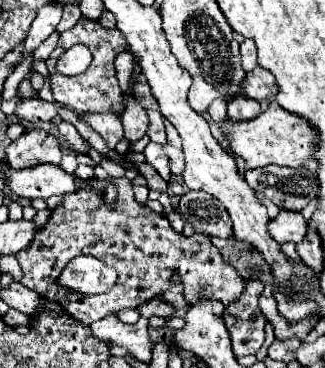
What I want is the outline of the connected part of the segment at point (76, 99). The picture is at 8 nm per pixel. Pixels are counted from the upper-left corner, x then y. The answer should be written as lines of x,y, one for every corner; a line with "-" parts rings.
80,18
78,24
60,34
58,46
56,50
50,54
50,58
46,60
46,66
56,66
58,58
74,44
84,44
90,48
92,52
92,64
88,66
88,70
84,74
76,74
76,76
64,76
58,74
54,70
54,98
56,102
64,104
66,108
70,108
76,114
98,114
98,112
114,112
114,114
122,114
124,112
124,96
122,90
118,86
116,80
116,72
114,72
114,60
116,54
126,50
128,46
124,44
124,36
120,36
120,32
116,32
116,28
102,28
98,22
88,20
88,18

